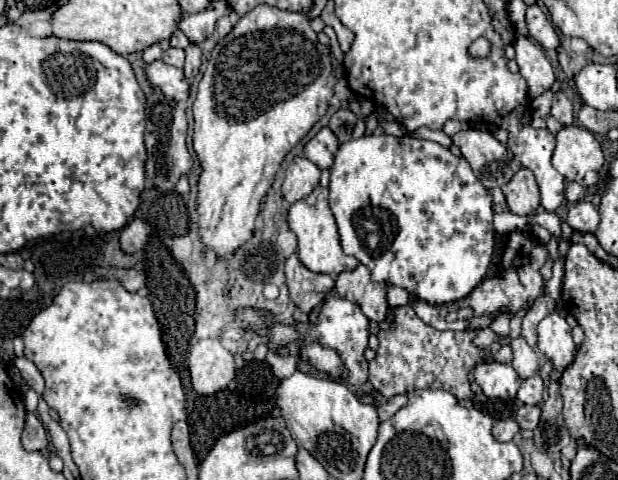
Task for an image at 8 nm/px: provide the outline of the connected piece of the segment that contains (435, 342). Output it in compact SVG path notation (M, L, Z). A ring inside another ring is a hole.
M410 303L400 305L394 309L394 323L388 329L378 331L380 347L376 349L376 357L370 361L370 383L386 399L398 393L408 393L414 389L428 389L428 387L444 389L456 395L458 401L472 399L474 393L470 389L468 373L474 371L478 363L486 363L488 359L494 359L498 363L512 361L510 345L502 345L498 351L480 349L478 353L478 347L474 345L476 335L478 329L438 331L434 327L428 327L426 323L420 323Z

